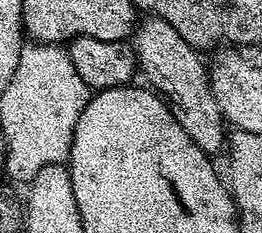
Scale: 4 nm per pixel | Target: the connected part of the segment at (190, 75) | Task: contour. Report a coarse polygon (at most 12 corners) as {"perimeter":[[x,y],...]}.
{"perimeter":[[157,16],[131,41],[140,72],[207,154],[227,139],[200,52]]}

